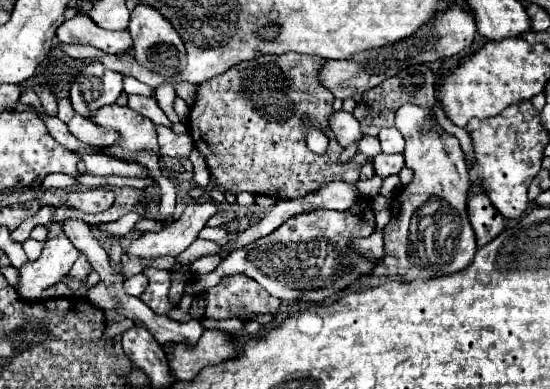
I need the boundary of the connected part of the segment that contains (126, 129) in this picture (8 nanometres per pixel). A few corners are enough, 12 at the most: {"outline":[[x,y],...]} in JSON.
{"outline":[[118,104],[90,120],[118,128],[122,142],[106,154],[130,160],[140,150],[158,154],[156,126]]}

